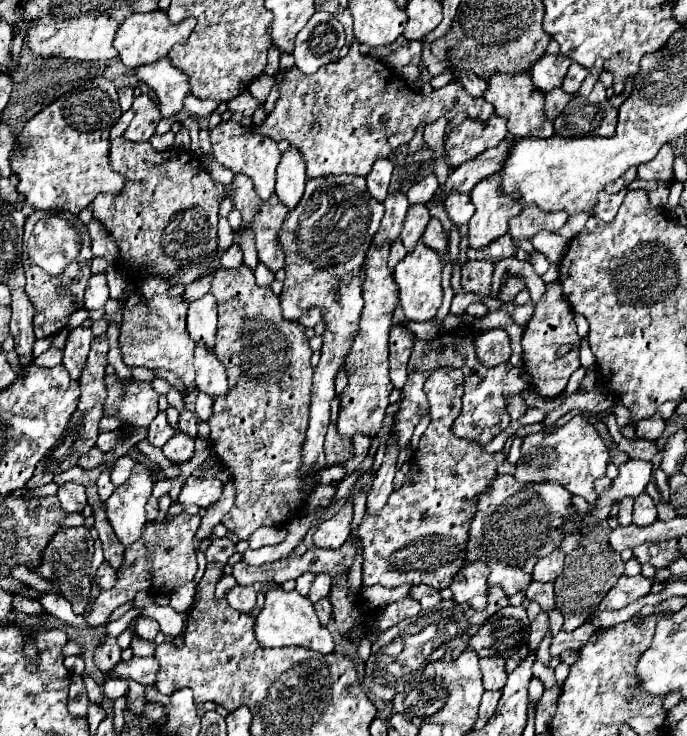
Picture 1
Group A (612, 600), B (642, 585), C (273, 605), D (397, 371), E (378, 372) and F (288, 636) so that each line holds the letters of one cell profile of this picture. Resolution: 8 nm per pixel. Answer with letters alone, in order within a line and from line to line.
A B
C F
D
E

